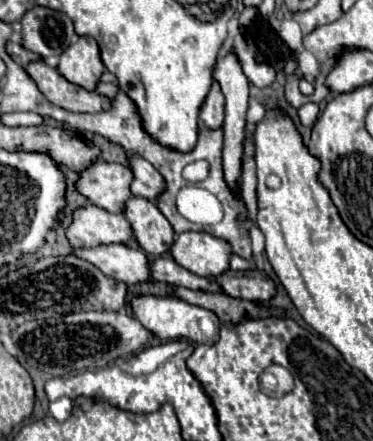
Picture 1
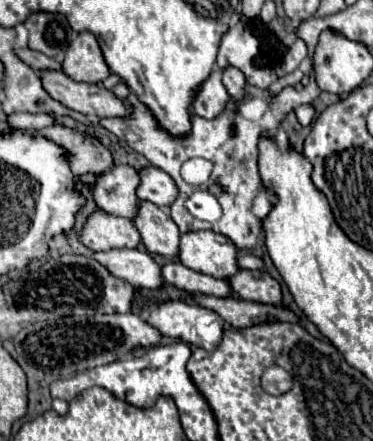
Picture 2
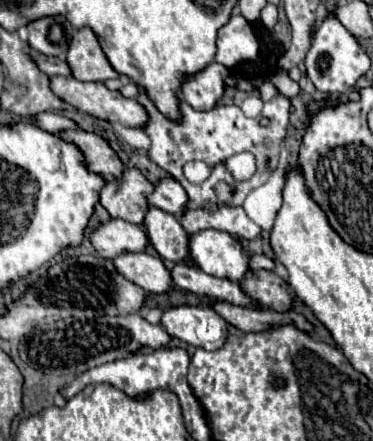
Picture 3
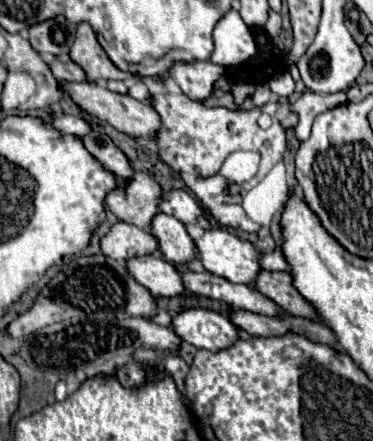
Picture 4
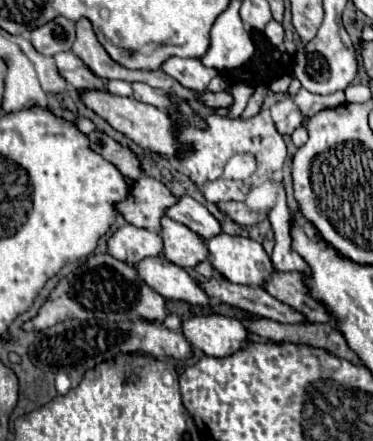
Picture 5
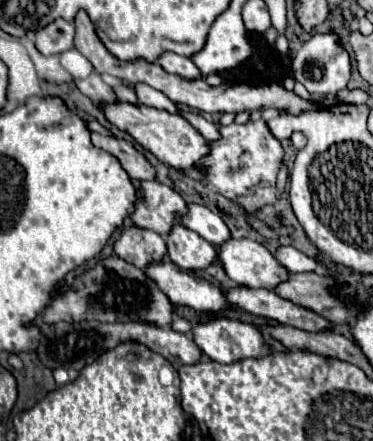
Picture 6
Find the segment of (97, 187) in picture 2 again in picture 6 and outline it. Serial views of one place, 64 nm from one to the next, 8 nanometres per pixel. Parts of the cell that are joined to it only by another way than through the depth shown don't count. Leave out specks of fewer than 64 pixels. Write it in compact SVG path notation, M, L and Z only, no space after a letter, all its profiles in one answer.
M152 180L140 182L140 196L136 202L136 212L132 220L140 228L148 228L166 236L176 224L180 224L180 216L188 212L184 198L172 188Z

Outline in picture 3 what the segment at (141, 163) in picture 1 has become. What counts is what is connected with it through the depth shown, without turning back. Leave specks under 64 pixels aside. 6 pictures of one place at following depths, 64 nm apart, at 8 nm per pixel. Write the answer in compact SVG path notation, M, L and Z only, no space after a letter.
M166 178L160 184L156 184L152 196L148 196L148 202L168 214L182 216L182 212L186 210L186 204L188 204L188 194L176 180Z

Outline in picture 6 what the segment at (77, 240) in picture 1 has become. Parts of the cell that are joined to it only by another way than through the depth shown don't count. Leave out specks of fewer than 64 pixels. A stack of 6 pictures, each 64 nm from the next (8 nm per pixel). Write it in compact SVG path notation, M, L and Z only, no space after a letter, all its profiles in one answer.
M132 226L120 234L114 244L114 252L134 264L136 268L144 270L150 262L160 262L166 258L166 242L160 234Z

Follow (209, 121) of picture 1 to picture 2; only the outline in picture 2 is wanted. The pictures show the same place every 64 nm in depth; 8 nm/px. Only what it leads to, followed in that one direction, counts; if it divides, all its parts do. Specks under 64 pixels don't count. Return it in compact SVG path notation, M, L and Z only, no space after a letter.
M214 68L210 76L200 84L194 100L192 100L192 112L200 114L204 118L218 116L224 106L228 104L228 92L222 84L222 68Z

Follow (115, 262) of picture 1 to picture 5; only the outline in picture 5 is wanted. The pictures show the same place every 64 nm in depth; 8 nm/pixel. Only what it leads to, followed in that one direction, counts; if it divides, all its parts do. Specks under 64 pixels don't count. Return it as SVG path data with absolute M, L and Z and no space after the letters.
M164 256L142 260L136 268L140 278L166 300L182 300L190 306L206 306L210 302L200 280L192 278L184 268L172 264Z

